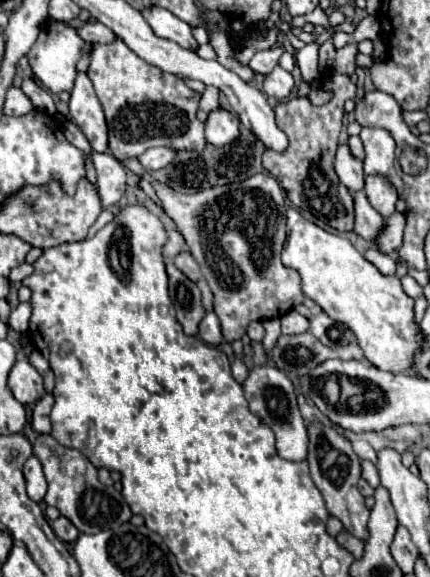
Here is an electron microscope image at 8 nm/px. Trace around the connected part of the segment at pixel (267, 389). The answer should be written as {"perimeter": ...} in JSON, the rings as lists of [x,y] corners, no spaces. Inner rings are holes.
{"perimeter":[[[257,366],[249,372],[249,378],[243,384],[245,398],[249,402],[249,408],[255,416],[261,418],[265,426],[269,426],[275,434],[275,446],[279,450],[279,456],[291,462],[307,460],[307,428],[299,414],[297,398],[293,392],[293,382],[277,368],[273,366]]]}

